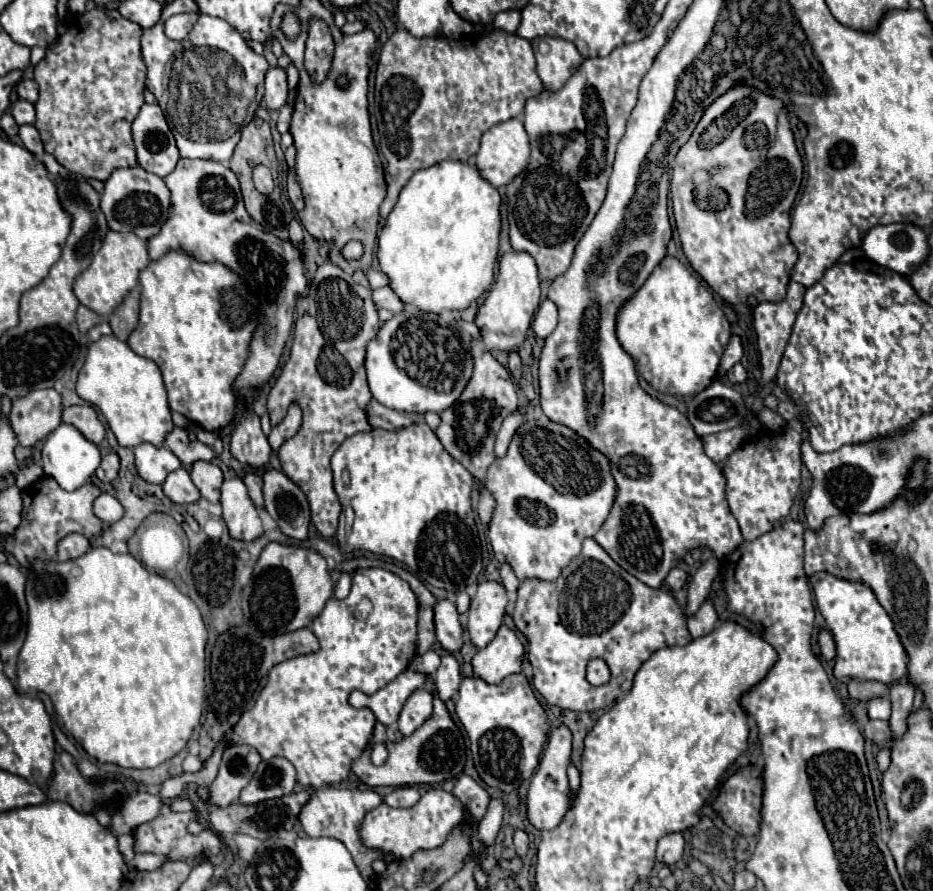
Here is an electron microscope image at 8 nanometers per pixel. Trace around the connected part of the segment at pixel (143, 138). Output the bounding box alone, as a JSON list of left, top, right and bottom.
[131,103,179,177]

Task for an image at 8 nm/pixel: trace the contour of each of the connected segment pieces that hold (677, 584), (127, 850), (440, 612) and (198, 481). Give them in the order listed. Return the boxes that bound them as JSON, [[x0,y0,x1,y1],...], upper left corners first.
[[665,567,687,591],[119,833,133,861],[435,599,463,653],[191,461,223,503]]

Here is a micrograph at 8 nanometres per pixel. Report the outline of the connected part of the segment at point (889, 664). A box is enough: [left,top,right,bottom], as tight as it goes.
[811,573,909,685]

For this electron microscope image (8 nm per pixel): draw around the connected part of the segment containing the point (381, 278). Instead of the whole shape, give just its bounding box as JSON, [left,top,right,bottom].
[365,269,389,289]

